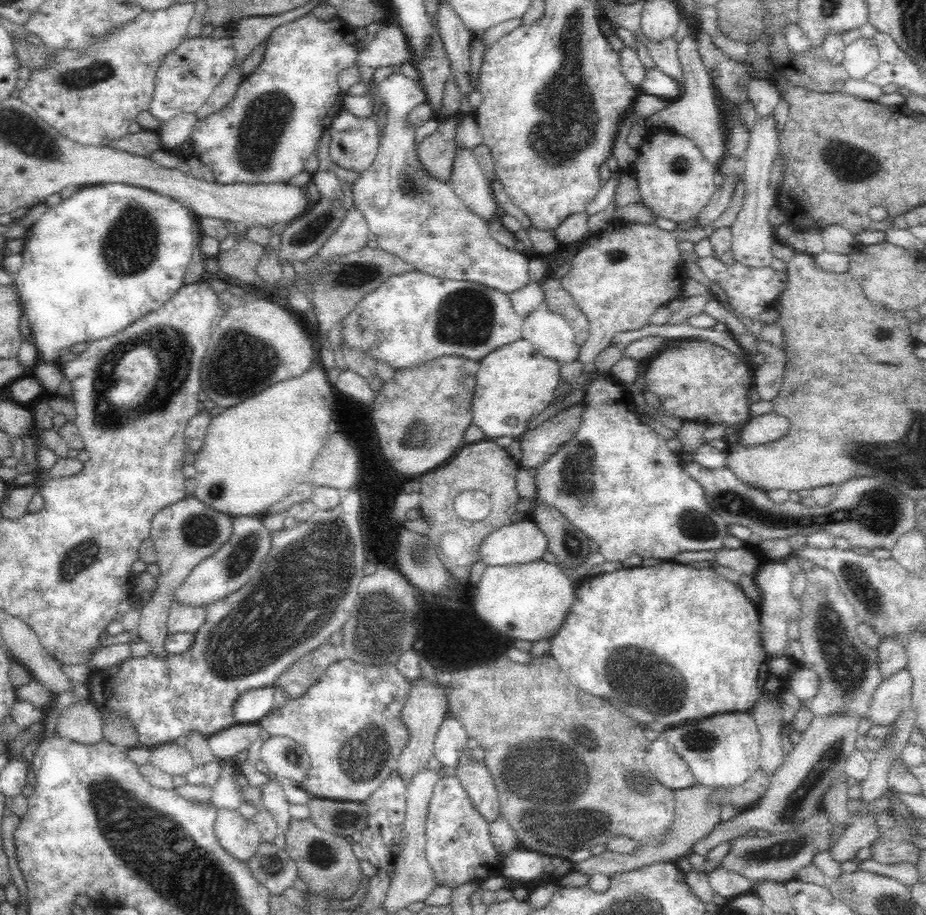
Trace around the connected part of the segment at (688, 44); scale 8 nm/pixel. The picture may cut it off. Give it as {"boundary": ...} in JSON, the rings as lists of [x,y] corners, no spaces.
{"boundary":[[[688,30],[688,35],[678,44],[677,54],[686,81],[684,93],[669,103],[658,112],[651,114],[645,120],[648,132],[668,130],[671,133],[685,136],[694,142],[694,145],[703,153],[703,156],[714,165],[718,171],[719,164],[727,157],[725,128],[721,122],[721,112],[714,103],[714,83],[704,67],[704,62],[699,54],[698,44],[695,40],[695,32]]]}

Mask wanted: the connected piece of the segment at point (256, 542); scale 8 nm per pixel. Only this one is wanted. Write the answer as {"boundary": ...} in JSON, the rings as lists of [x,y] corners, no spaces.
{"boundary":[[[238,516],[233,518],[233,532],[230,539],[220,546],[220,550],[208,556],[190,572],[172,595],[173,604],[203,606],[207,608],[216,600],[222,600],[242,588],[255,576],[263,564],[264,556],[271,550],[272,533],[263,525],[263,516]]]}

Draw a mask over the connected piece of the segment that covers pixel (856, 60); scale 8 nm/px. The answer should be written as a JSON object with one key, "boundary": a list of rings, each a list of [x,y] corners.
{"boundary":[[[858,38],[856,42],[848,44],[843,53],[843,62],[841,63],[848,73],[850,79],[864,81],[872,70],[879,65],[879,51],[876,47],[876,38],[864,39]]]}

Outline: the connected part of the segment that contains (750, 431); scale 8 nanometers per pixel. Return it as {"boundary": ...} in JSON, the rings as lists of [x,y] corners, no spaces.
{"boundary":[[[772,412],[762,416],[750,416],[739,430],[737,445],[754,447],[778,440],[788,432],[788,419]]]}

